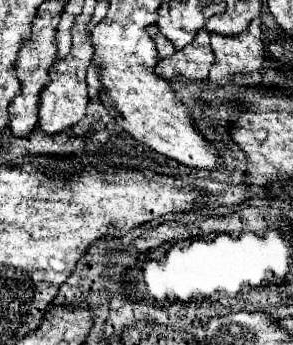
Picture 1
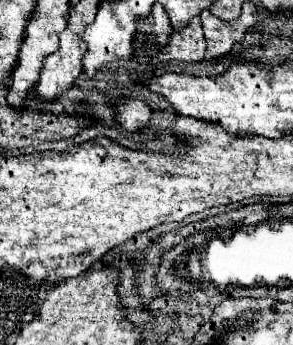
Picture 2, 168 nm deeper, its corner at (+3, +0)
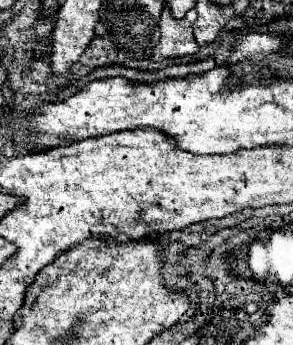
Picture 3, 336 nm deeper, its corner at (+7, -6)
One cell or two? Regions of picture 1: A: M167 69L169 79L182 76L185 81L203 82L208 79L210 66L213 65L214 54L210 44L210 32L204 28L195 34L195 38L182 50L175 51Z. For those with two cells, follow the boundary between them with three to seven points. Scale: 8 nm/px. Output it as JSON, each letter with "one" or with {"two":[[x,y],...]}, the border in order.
{"A":"one"}

